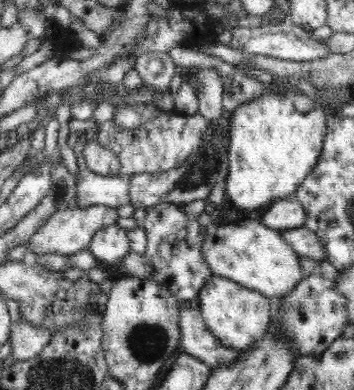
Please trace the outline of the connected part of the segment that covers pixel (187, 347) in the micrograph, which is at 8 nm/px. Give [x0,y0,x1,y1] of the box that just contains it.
[179,301,243,368]

